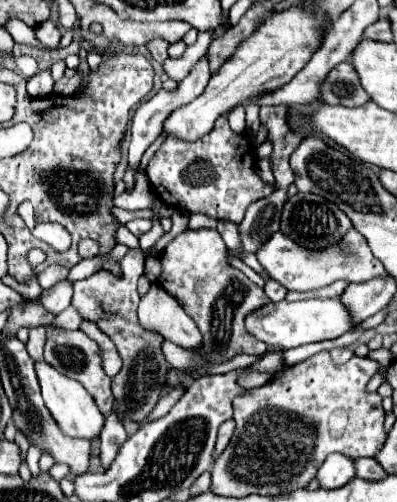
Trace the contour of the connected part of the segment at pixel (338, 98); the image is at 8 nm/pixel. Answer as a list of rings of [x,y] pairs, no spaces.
[[[343,62],[329,72],[321,84],[321,100],[325,104],[345,104],[349,108],[369,102],[369,94],[361,88],[359,76],[351,62]]]

